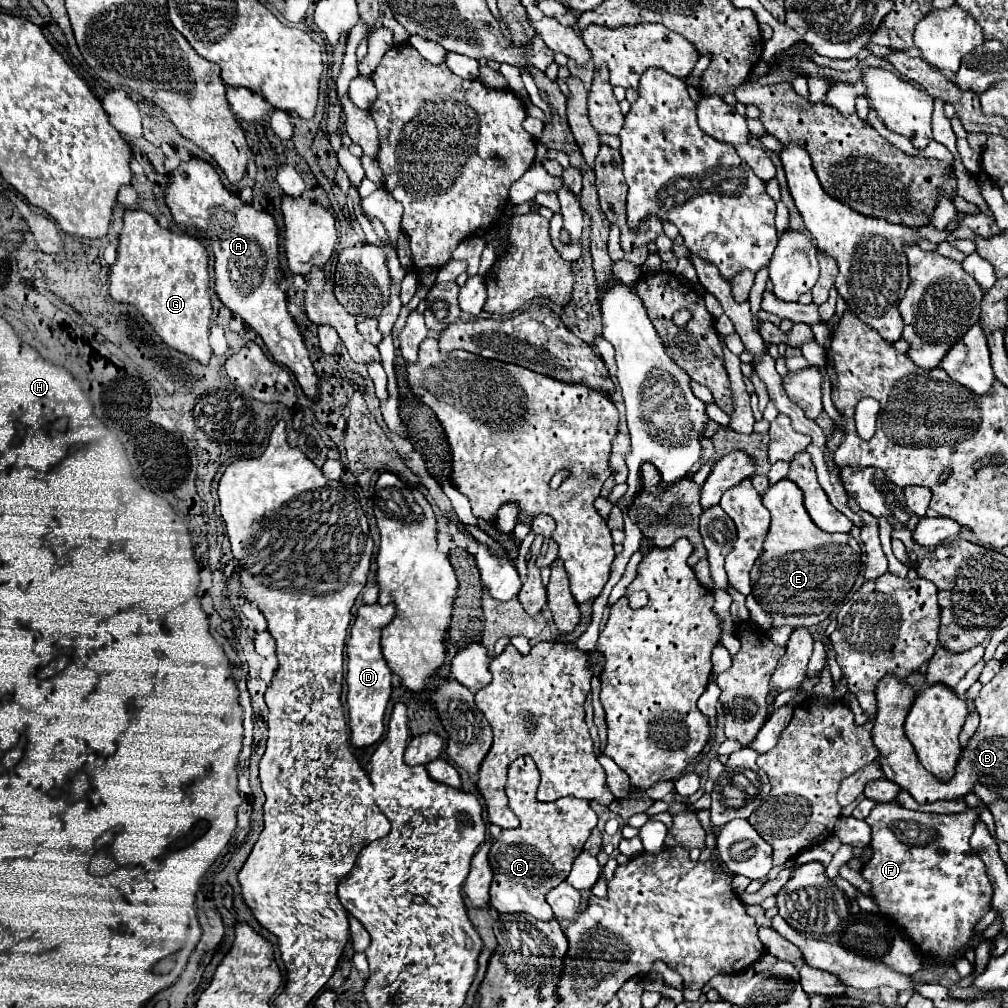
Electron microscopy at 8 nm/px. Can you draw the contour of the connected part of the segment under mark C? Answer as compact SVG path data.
M518 757L510 769L508 769L508 783L506 783L506 795L510 797L510 807L520 819L518 829L506 829L502 831L502 837L492 843L490 849L490 865L494 871L494 881L490 887L490 903L500 913L516 913L526 911L534 915L540 921L548 921L554 917L552 907L546 903L546 893L566 881L574 859L582 853L586 839L590 837L590 831L596 827L596 813L590 809L590 803L586 799L578 797L562 797L554 803L540 803L536 799L538 789L538 769L530 757Z

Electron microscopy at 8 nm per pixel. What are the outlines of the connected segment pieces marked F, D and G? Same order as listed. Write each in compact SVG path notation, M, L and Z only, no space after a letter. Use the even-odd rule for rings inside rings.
M878 803L864 819L872 829L872 859L862 875L872 883L874 903L894 919L922 953L948 959L974 939L974 925L990 911L992 885L980 857L970 855L970 835L980 807L958 815L908 811L896 803Z
M362 605L356 615L356 623L350 629L348 639L348 725L350 725L350 743L354 747L368 747L374 745L384 733L384 711L392 693L392 671L386 665L380 647L380 633L386 623L396 615L396 607L392 605Z
M142 209L124 211L118 257L110 269L110 297L118 303L134 305L170 349L202 365L208 365L212 357L208 343L212 323L208 285L208 253L196 237L162 229L158 221Z

